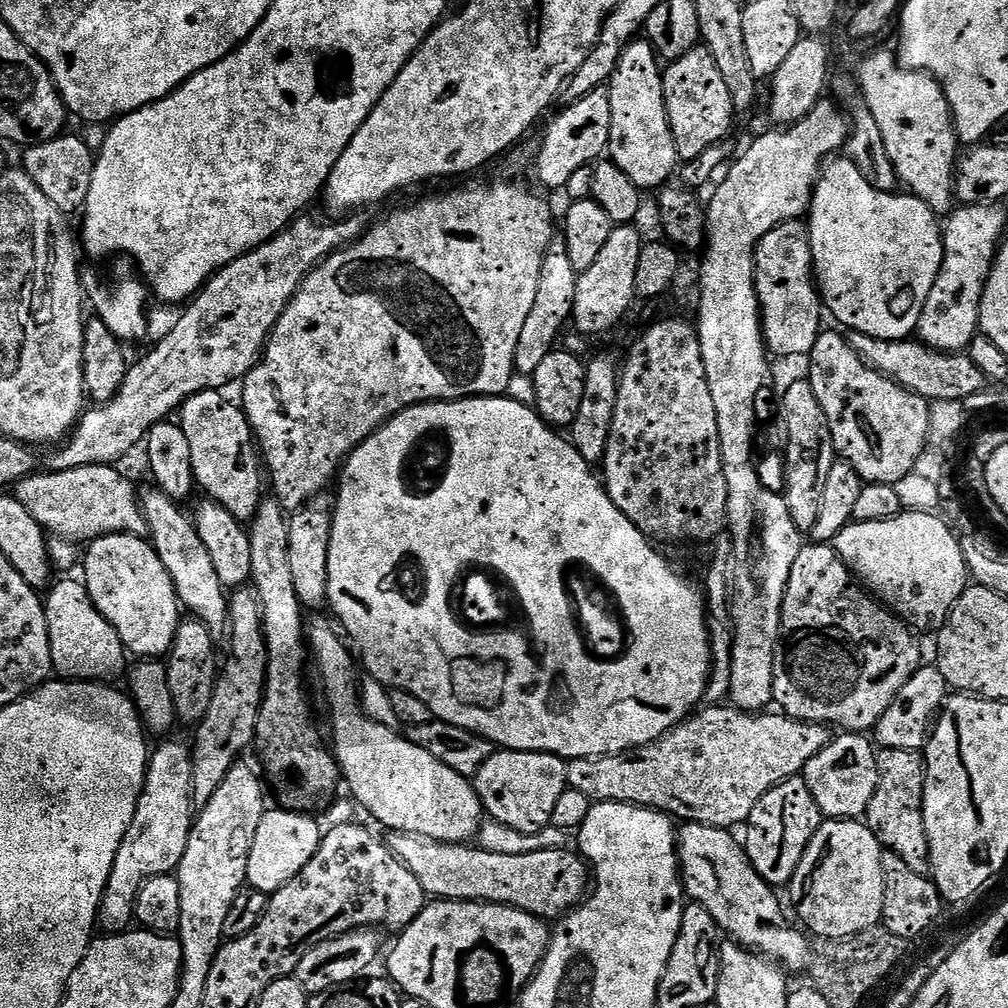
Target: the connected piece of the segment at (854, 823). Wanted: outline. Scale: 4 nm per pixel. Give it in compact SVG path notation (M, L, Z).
M825 819L814 834L806 854L802 854L802 862L794 874L790 891L792 891L792 904L800 915L799 923L813 937L846 938L862 930L877 927L884 919L884 875L882 849L878 838L868 829L867 823L859 819Z

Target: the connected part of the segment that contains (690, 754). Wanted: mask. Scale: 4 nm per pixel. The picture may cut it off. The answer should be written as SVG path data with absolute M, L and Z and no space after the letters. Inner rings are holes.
M735 706L727 707L701 707L662 738L641 748L631 748L628 752L619 752L613 756L570 760L568 786L586 794L586 798L597 804L637 804L640 808L666 812L680 822L729 830L736 830L739 824L740 827L747 825L750 814L754 806L758 806L760 799L775 784L801 775L810 758L826 750L826 746L834 738L834 732L827 724L795 720L793 716L749 714L741 712Z

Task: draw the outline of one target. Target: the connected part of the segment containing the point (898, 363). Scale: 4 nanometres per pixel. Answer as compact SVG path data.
M853 331L847 333L847 338L848 345L871 368L892 377L923 400L929 402L963 401L989 387L990 382L984 377L982 370L978 370L978 366L974 366L974 362L970 362L970 358L964 352L939 352L937 348L930 348L916 338L883 340L874 338L870 334Z

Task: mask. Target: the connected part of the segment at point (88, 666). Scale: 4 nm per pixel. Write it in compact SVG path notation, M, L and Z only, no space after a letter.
M72 578L57 579L47 589L44 600L53 669L72 682L112 682L115 676L123 677L126 672L123 642L114 626L94 606L83 579L68 579Z

